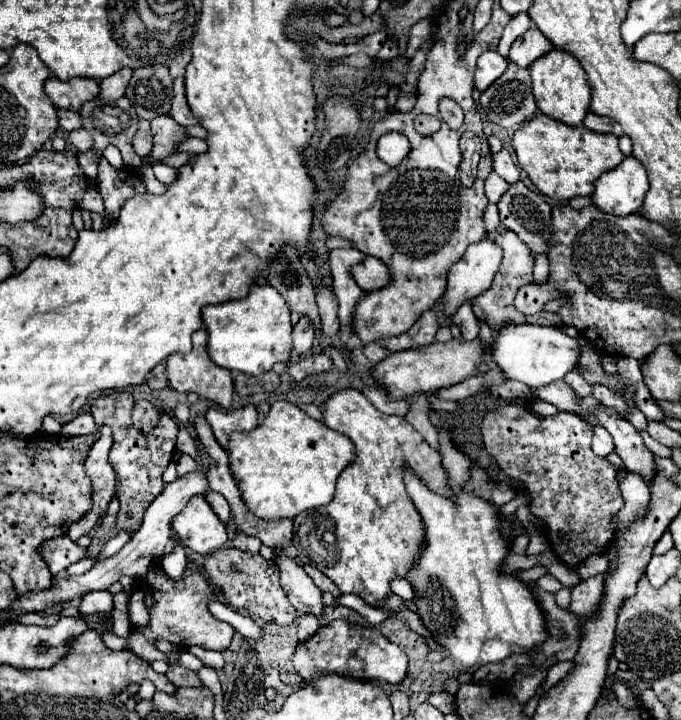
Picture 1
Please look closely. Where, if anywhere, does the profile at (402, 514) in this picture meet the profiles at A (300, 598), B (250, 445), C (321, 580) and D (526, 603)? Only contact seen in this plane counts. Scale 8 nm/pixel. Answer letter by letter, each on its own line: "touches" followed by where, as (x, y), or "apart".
A: touches (296, 559)
B: touches (341, 471)
C: touches (325, 575)
D: touches (433, 492)

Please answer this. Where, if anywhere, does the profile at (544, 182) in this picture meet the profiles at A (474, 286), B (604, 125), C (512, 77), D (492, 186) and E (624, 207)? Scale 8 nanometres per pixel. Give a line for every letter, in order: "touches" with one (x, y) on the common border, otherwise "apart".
A: apart
B: touches (598, 132)
C: touches (529, 119)
D: apart
E: touches (605, 172)

